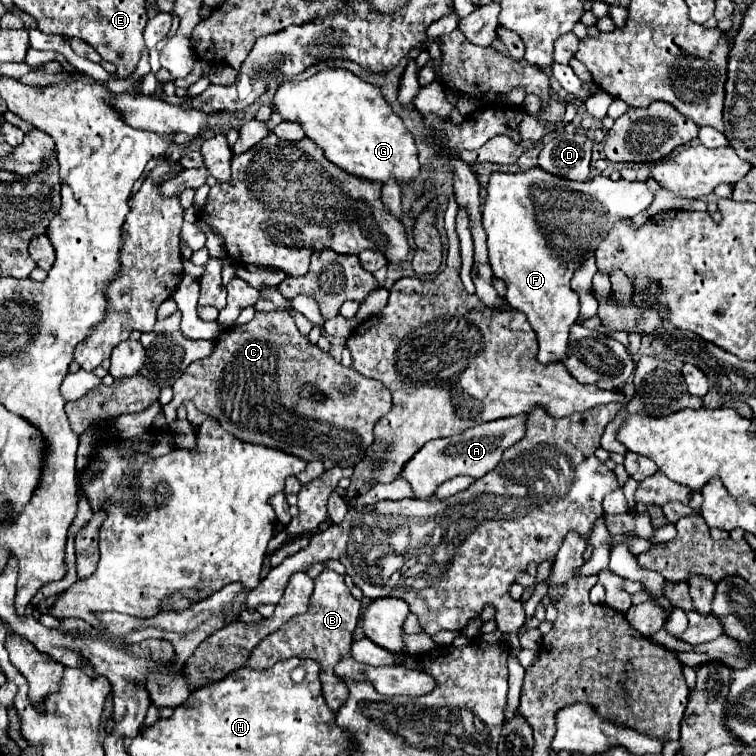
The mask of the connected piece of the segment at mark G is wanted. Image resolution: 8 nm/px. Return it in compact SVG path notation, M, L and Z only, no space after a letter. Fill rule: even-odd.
M324 68L324 70L316 72L314 76L300 80L300 82L284 80L274 94L272 110L278 112L282 116L282 120L300 122L306 136L324 150L324 156L352 176L382 182L382 184L386 184L390 180L390 176L394 176L398 186L402 186L402 188L412 184L414 178L420 176L420 162L418 162L418 150L416 150L414 136L404 126L402 118L398 114L394 114L394 110L384 100L380 90L376 86L364 82L350 70Z

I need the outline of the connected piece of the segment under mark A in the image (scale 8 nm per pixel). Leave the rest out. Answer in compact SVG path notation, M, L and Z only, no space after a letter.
M524 414L500 418L494 422L484 422L474 428L468 428L466 432L452 436L452 438L436 438L428 444L424 444L402 468L400 478L404 478L412 486L414 498L432 498L440 484L454 476L470 476L480 478L488 470L492 470L500 458L502 452L516 444L524 436Z

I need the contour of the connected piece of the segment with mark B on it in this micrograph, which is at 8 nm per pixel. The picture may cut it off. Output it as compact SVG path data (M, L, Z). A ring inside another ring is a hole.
M324 568L316 578L314 578L314 592L308 602L308 610L304 614L298 614L290 618L282 628L276 632L268 634L254 650L250 650L246 668L252 670L268 670L280 660L288 660L292 656L300 658L312 658L322 664L320 672L320 682L322 682L322 694L332 712L338 712L338 708L348 700L348 686L344 680L340 680L334 672L336 664L350 656L350 646L352 646L352 632L356 628L360 614L360 602L350 594L350 590L344 584L344 578L336 574L334 570Z

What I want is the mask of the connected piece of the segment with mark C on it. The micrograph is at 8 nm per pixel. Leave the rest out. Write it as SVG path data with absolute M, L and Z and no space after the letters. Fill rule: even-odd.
M280 310L256 312L248 324L224 330L214 340L212 354L208 358L192 362L172 388L172 402L162 408L168 422L176 418L176 408L180 406L180 402L192 400L200 412L216 418L230 434L236 434L246 442L266 444L280 450L284 448L286 452L298 454L308 462L320 460L326 470L334 466L354 468L374 442L374 424L392 408L392 394L382 382L366 378L356 370L336 362L328 352L312 344L308 336L300 334L292 316ZM304 382L324 390L324 394L328 394L328 402L318 404L298 398L296 386L302 386Z

